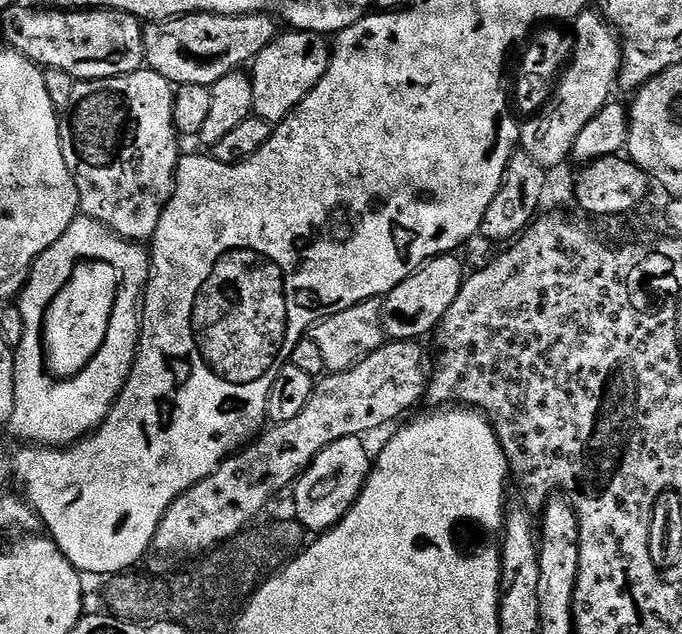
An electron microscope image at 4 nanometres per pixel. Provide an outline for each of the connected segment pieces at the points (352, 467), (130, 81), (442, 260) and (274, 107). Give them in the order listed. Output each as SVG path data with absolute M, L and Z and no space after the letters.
M361 437L339 439L322 450L312 460L312 465L296 481L294 494L295 519L312 534L328 532L344 517L361 496L371 472L372 456L368 454Z
M141 70L105 80L85 80L75 87L72 92L72 109L68 116L66 112L60 141L66 166L80 195L83 215L104 224L123 240L151 241L176 186L176 167L182 155L181 137L175 124L174 86L162 78L162 74Z
M445 254L427 260L413 276L406 278L393 292L383 297L385 331L393 341L419 341L420 336L427 332L428 335L435 333L439 328L440 319L446 310L450 310L450 306L454 306L454 298L458 298L466 279L466 271L458 257L456 254Z
M288 30L277 35L267 46L257 54L250 65L250 75L254 86L253 113L268 120L275 126L287 118L318 82L328 69L332 60L332 48L323 35L319 32L297 32Z

